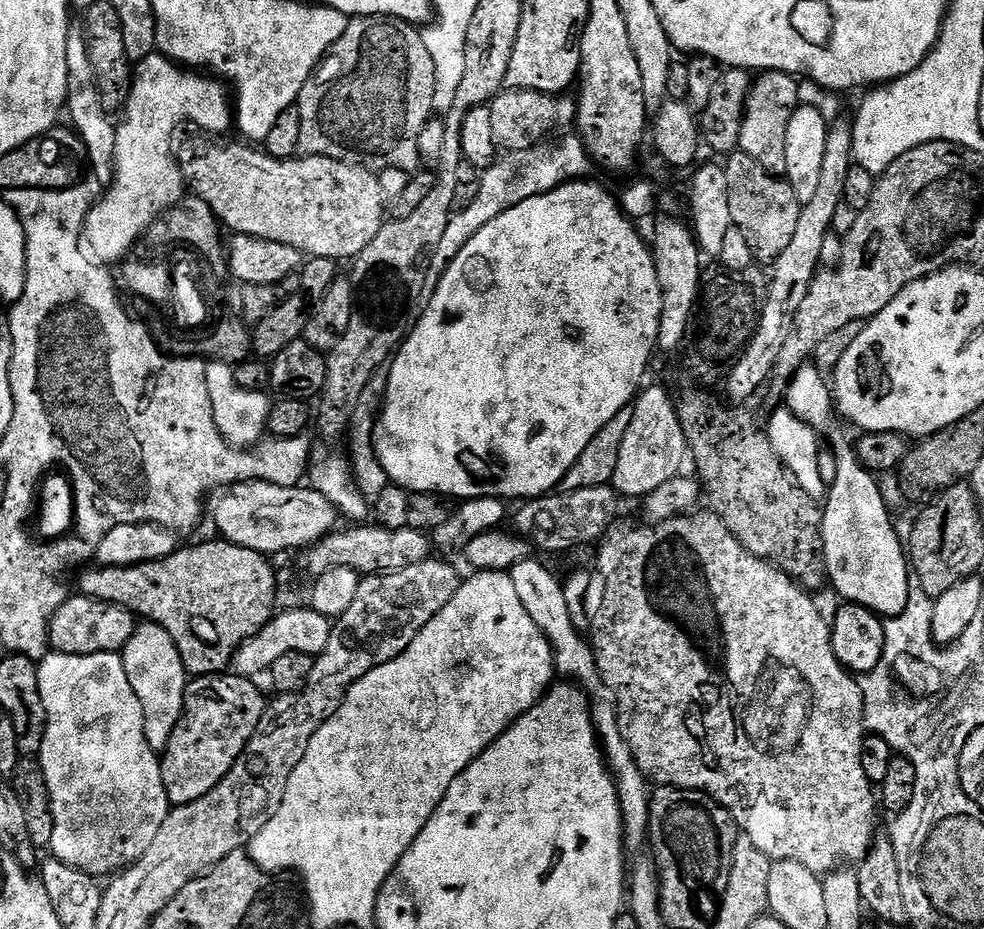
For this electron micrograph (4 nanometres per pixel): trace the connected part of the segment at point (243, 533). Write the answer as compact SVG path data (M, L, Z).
M245 480L221 486L206 500L206 512L212 515L223 539L261 554L292 552L317 544L337 527L338 513L321 492L311 486L278 486L267 481Z

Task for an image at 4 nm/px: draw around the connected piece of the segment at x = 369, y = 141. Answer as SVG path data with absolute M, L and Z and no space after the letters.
M361 16L349 19L348 29L338 38L338 42L330 49L327 56L320 61L320 67L312 73L312 79L304 85L303 95L312 96L308 100L308 105L300 108L301 118L304 122L316 124L316 128L332 144L341 144L344 148L353 148L356 152L365 152L368 156L381 156L384 160L400 160L400 168L407 174L412 174L421 167L422 161L417 152L419 146L419 135L433 119L434 109L432 99L436 89L436 71L434 70L434 58L426 46L421 29L415 23L407 20L393 20L383 16Z

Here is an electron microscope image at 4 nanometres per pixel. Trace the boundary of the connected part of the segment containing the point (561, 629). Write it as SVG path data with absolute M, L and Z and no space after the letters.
M527 558L520 560L510 569L514 582L514 590L518 590L520 605L524 612L534 618L534 622L542 630L542 634L552 645L552 658L554 668L561 677L575 682L586 693L590 701L590 715L592 723L596 726L596 735L602 745L605 761L615 779L616 792L620 796L620 814L622 817L622 832L625 837L636 840L648 829L648 805L650 803L650 784L645 776L640 773L636 759L624 735L620 732L618 718L616 717L616 699L610 686L604 684L600 676L600 669L596 666L596 653L592 651L591 643L576 634L577 624L567 610L569 593L564 592L555 574L540 560Z

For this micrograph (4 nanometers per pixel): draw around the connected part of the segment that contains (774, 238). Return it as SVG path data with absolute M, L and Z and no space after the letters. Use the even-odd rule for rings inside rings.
M748 168L744 172L741 180L733 179L728 185L728 201L732 211L732 223L735 227L740 228L742 235L746 238L746 243L752 251L753 261L761 262L765 266L771 265L786 250L790 244L790 238L793 237L795 227L798 226L799 211L784 208L780 212L780 207L784 204L784 192L776 185L776 180L768 172L763 172L760 168Z

